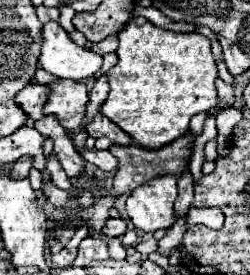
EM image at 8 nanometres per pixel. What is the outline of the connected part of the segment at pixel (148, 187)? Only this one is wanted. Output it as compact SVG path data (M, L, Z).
M163 175L147 181L145 185L131 191L127 199L127 215L135 229L157 231L169 229L175 223L175 199L177 199L177 177Z

